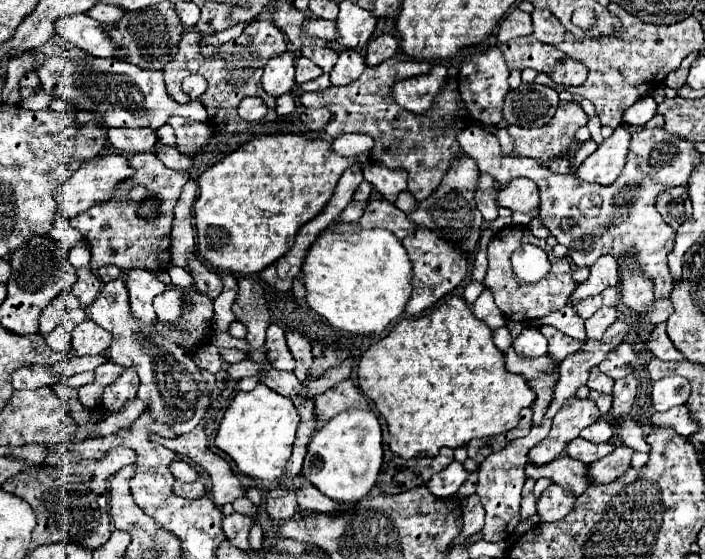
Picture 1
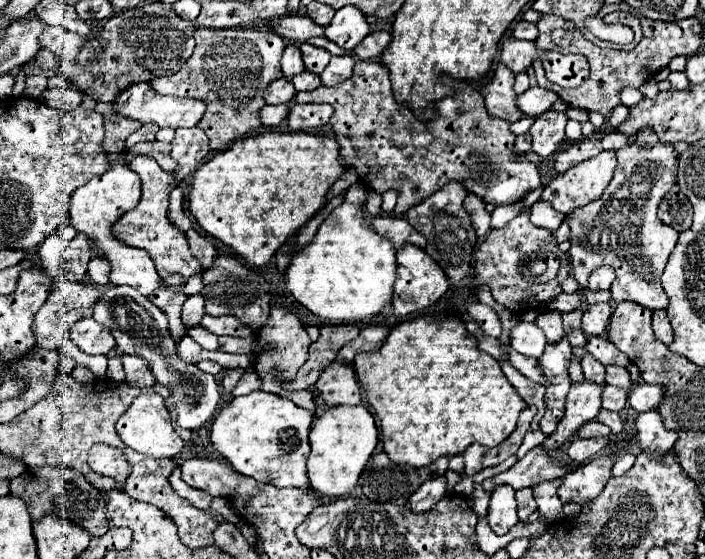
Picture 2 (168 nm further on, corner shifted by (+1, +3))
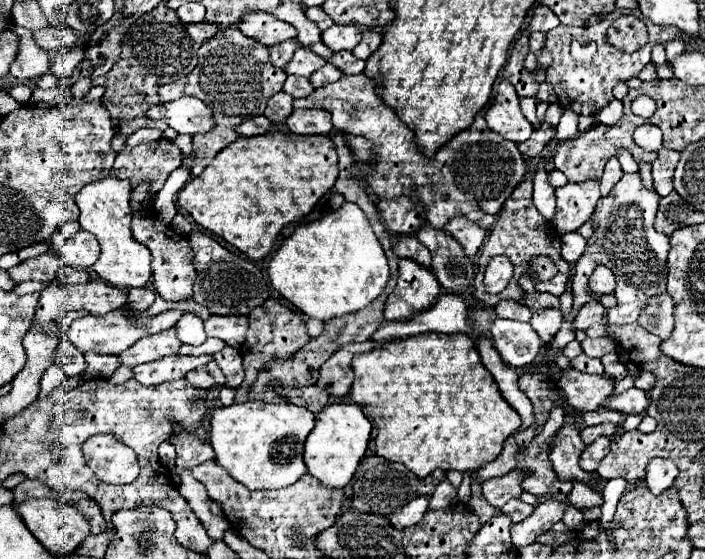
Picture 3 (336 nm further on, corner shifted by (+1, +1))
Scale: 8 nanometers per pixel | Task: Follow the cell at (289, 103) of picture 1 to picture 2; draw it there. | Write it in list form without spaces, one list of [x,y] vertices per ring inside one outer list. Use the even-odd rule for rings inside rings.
[[[281,103],[281,105],[265,105],[261,109],[261,119],[263,125],[279,125],[289,113],[289,103]]]

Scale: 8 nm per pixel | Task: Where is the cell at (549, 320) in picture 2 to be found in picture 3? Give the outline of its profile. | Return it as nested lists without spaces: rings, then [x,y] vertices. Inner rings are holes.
[[[537,309],[537,311],[533,311],[529,323],[537,331],[541,341],[547,343],[559,331],[561,321],[563,321],[563,317],[561,317],[559,309]]]

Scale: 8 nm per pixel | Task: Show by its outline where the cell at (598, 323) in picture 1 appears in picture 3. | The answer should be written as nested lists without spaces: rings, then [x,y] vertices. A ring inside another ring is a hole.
[[[587,301],[583,309],[575,315],[575,327],[587,331],[593,323],[599,323],[605,317],[605,307],[597,301]]]

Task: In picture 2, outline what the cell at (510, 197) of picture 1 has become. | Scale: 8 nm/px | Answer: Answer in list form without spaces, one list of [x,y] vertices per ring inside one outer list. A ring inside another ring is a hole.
[[[357,61],[357,63],[355,63],[355,71],[353,71],[353,75],[351,75],[347,81],[343,81],[343,83],[339,83],[339,85],[335,85],[335,87],[325,87],[325,85],[323,85],[323,87],[317,87],[317,89],[313,89],[313,91],[301,91],[301,93],[295,95],[295,103],[329,103],[329,105],[335,109],[335,113],[333,113],[333,117],[331,117],[331,127],[333,127],[335,139],[337,139],[337,143],[339,143],[339,147],[341,147],[341,155],[343,155],[343,159],[345,159],[345,165],[347,165],[347,167],[353,167],[353,169],[359,173],[361,181],[367,183],[367,185],[371,185],[373,191],[377,191],[377,193],[383,193],[383,191],[387,191],[387,189],[397,189],[397,191],[399,191],[397,205],[395,205],[395,213],[397,213],[397,215],[403,215],[409,207],[413,207],[415,203],[423,201],[425,197],[429,197],[429,195],[435,193],[437,189],[441,189],[447,181],[461,181],[461,183],[465,183],[465,187],[467,187],[469,193],[479,195],[485,203],[491,203],[491,205],[509,205],[509,203],[519,201],[525,193],[539,189],[543,183],[541,183],[541,175],[539,175],[537,165],[531,163],[531,161],[527,161],[527,159],[519,159],[519,155],[515,155],[515,151],[509,149],[509,147],[513,147],[513,141],[515,141],[515,135],[509,131],[509,123],[503,121],[503,119],[491,117],[491,115],[487,113],[487,109],[485,109],[485,103],[483,103],[481,93],[479,93],[477,89],[473,89],[467,81],[451,79],[451,75],[447,75],[447,73],[441,75],[441,81],[447,83],[447,85],[451,85],[453,93],[447,95],[447,97],[443,97],[443,99],[439,99],[439,101],[435,101],[437,113],[435,113],[435,117],[429,119],[429,121],[419,119],[409,107],[405,107],[405,103],[395,101],[393,91],[391,91],[391,81],[389,81],[389,69],[387,69],[385,65],[381,65],[381,63],[377,63],[377,61]]]

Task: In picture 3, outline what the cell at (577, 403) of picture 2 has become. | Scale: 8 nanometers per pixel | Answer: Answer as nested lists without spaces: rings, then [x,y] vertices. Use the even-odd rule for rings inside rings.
[[[565,369],[559,377],[559,387],[563,389],[565,397],[567,397],[567,403],[569,407],[575,411],[575,413],[581,413],[581,411],[595,411],[601,407],[603,399],[609,397],[613,393],[613,381],[603,373],[603,375],[589,375],[589,373],[583,373],[583,371],[577,371],[577,369]]]

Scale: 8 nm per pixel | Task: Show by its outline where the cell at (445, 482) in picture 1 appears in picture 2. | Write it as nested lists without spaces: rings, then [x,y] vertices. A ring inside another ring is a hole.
[[[441,475],[439,479],[429,479],[427,483],[423,483],[415,491],[415,495],[411,495],[409,507],[411,511],[429,511],[445,495],[447,495],[447,479]]]

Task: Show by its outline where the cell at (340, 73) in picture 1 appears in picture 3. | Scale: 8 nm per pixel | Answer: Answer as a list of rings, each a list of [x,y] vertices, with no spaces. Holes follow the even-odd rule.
[[[325,63],[319,71],[315,71],[315,73],[309,77],[309,81],[311,81],[311,85],[317,89],[317,87],[323,87],[323,85],[327,85],[327,83],[337,81],[341,75],[343,75],[343,73],[341,73],[337,67],[333,67],[331,63]]]

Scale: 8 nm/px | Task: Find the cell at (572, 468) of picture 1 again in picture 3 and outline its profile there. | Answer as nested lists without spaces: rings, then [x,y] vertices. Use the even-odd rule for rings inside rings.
[[[513,469],[513,471],[509,471],[503,477],[489,479],[481,487],[481,495],[487,499],[489,505],[493,505],[495,509],[501,509],[509,499],[521,495],[521,481],[523,481],[523,477],[525,477],[523,471]]]

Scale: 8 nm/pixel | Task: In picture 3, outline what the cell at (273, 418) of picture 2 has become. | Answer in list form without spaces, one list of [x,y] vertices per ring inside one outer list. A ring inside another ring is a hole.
[[[247,401],[247,403],[233,403],[229,407],[215,409],[211,417],[211,447],[215,451],[215,463],[225,467],[229,475],[243,483],[247,489],[281,489],[293,485],[303,473],[307,473],[303,463],[303,443],[313,429],[313,413],[295,407],[293,403],[263,403],[263,401]]]

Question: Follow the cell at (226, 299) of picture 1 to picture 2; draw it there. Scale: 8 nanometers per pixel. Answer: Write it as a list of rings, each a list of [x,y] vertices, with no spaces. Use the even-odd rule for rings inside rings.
[[[189,229],[185,235],[187,235],[187,241],[189,241],[191,253],[195,253],[195,257],[199,259],[203,269],[209,269],[215,263],[215,257],[217,257],[217,249],[215,249],[213,241],[207,235],[203,235],[195,229]]]

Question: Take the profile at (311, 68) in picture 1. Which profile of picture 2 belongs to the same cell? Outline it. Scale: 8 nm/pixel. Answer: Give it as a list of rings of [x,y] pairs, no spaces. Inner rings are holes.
[[[287,45],[285,51],[283,51],[283,59],[281,59],[281,69],[283,69],[283,75],[285,77],[291,77],[291,75],[299,75],[303,73],[303,55],[299,51],[297,45]]]

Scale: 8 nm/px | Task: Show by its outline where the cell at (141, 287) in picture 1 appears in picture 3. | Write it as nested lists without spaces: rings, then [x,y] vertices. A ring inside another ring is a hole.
[[[107,177],[107,179],[85,185],[77,193],[75,201],[77,201],[77,207],[81,209],[81,215],[79,215],[81,229],[93,233],[101,247],[99,259],[93,265],[95,273],[119,289],[149,285],[151,253],[147,247],[139,245],[139,241],[135,241],[135,237],[131,237],[131,219],[133,219],[133,211],[129,205],[131,183],[117,179],[117,177]]]

